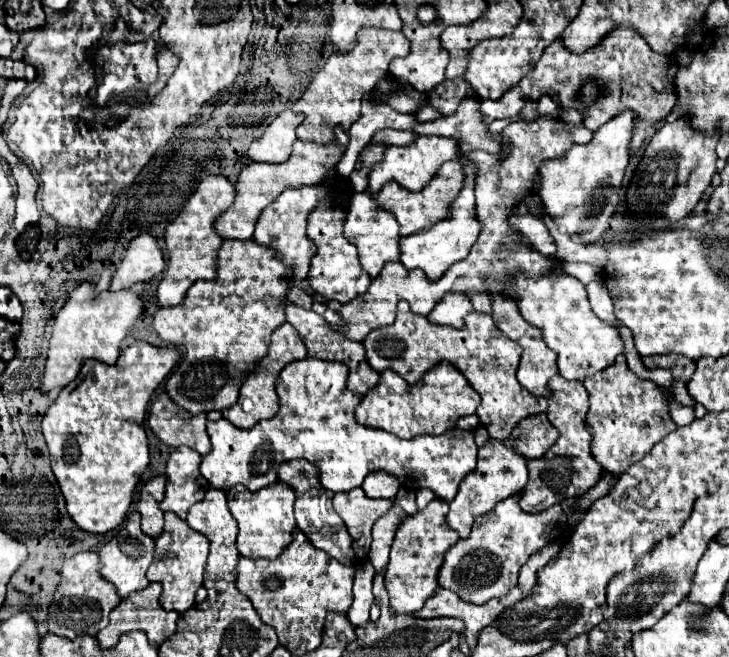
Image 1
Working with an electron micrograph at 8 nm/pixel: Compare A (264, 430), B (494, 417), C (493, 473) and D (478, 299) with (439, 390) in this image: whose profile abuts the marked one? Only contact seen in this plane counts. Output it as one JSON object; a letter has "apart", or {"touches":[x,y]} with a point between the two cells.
{"A":{"touches":[389,431]},"B":{"touches":[432,367]},"C":"apart","D":"apart"}

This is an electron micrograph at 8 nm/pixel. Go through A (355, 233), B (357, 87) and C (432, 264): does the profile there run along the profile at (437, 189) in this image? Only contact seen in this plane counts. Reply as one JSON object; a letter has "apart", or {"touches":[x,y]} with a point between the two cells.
{"A":{"touches":[392,213]},"B":"apart","C":{"touches":[451,204]}}

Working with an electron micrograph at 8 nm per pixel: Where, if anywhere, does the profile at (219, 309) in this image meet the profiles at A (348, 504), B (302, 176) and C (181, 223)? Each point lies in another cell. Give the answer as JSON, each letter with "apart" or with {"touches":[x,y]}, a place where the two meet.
{"A":"apart","B":{"touches":[238,239]},"C":{"touches":[198,280]}}

